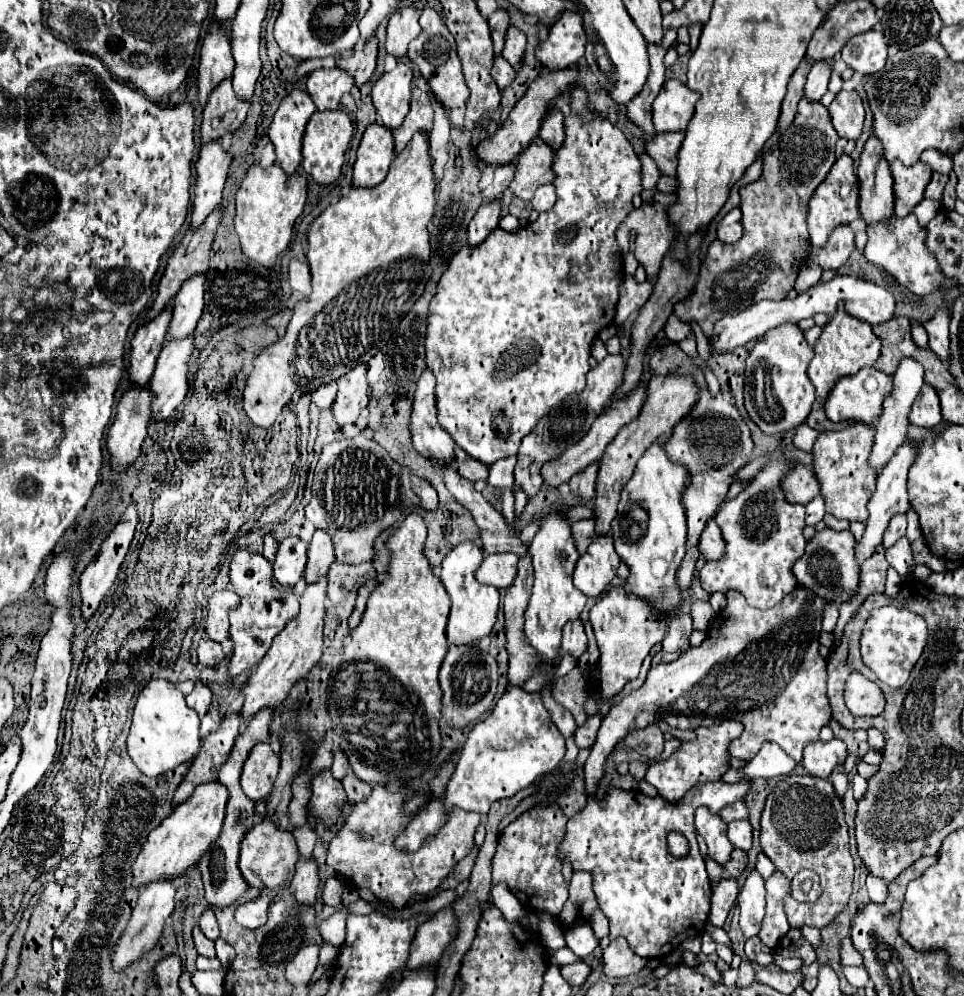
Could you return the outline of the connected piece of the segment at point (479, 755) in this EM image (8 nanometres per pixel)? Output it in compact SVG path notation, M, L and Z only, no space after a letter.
M509 687L501 699L495 703L493 711L479 721L463 749L459 751L459 761L455 773L447 785L445 799L431 801L397 837L395 845L403 851L417 851L425 837L435 835L437 829L447 819L447 809L453 805L465 811L487 813L493 801L515 795L519 789L529 787L539 775L553 771L565 757L565 737L555 729L547 709L541 703L539 693L527 693L521 687Z

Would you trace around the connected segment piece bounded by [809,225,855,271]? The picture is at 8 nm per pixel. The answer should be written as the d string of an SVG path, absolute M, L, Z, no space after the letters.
M843 225L831 233L831 237L823 249L811 247L809 257L811 257L811 261L821 265L823 269L837 271L839 267L843 267L847 263L853 249L855 249L853 229L849 225Z

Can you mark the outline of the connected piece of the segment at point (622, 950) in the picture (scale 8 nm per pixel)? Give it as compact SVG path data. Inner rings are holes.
M615 939L603 953L603 973L609 979L623 979L639 973L647 959L635 955L625 939Z

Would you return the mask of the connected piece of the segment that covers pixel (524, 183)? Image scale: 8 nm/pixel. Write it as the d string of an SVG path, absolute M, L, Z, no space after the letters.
M535 137L531 145L515 159L515 177L509 183L513 195L517 195L523 201L531 201L533 193L541 185L553 181L551 163L553 149L541 137Z

